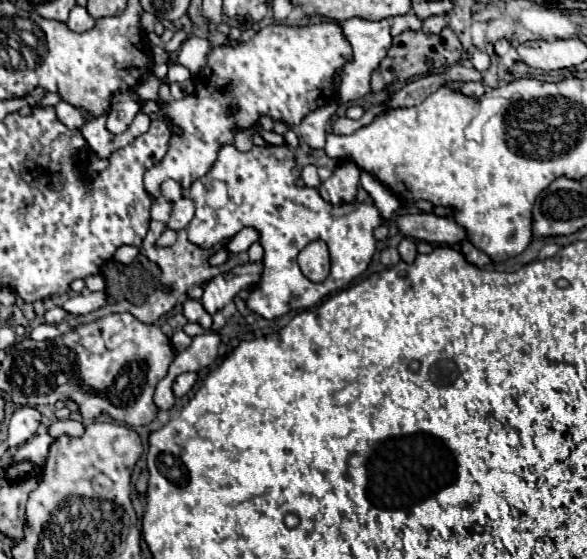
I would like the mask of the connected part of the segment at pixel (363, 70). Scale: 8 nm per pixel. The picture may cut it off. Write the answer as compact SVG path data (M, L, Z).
M351 17L347 19L343 25L343 37L349 41L349 45L353 47L353 61L347 63L343 67L343 79L341 79L341 87L339 87L339 105L357 101L361 97L365 97L371 87L369 87L369 79L371 73L375 71L375 67L381 63L383 55L387 55L389 47L391 47L391 35L389 35L389 21L381 19L381 21L367 21L361 17Z

